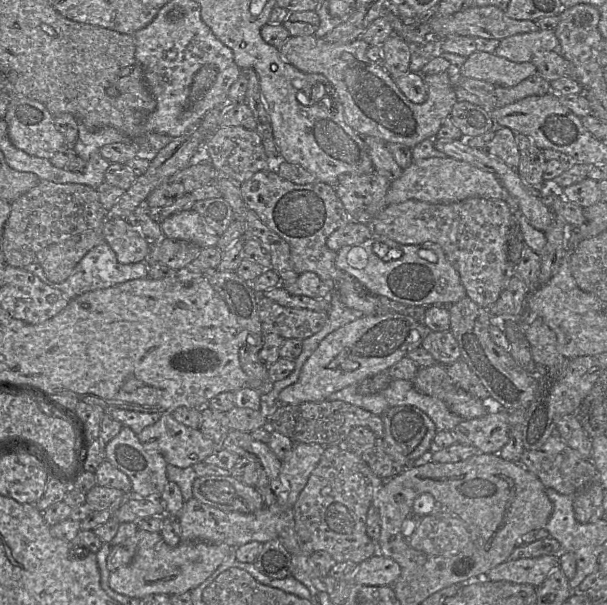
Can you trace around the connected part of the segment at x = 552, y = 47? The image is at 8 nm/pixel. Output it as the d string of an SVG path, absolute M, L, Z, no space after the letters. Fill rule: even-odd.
M541 30L517 34L500 40L495 53L512 62L531 62L539 51L559 51L559 41L554 30Z

